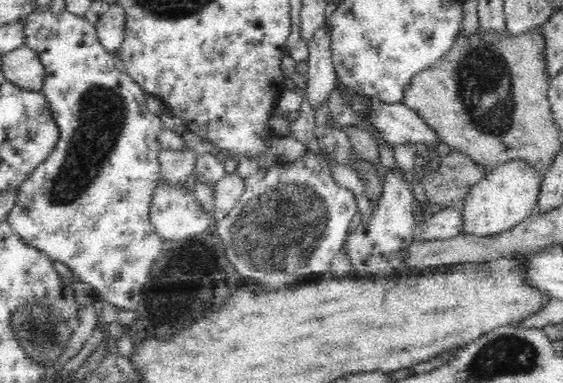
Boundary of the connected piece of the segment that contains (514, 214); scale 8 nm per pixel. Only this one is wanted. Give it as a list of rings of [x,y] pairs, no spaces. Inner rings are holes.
[[[515,158],[497,164],[471,188],[469,196],[462,204],[465,215],[463,233],[489,236],[509,230],[528,218],[536,212],[544,175],[545,173],[539,172],[525,158]]]

